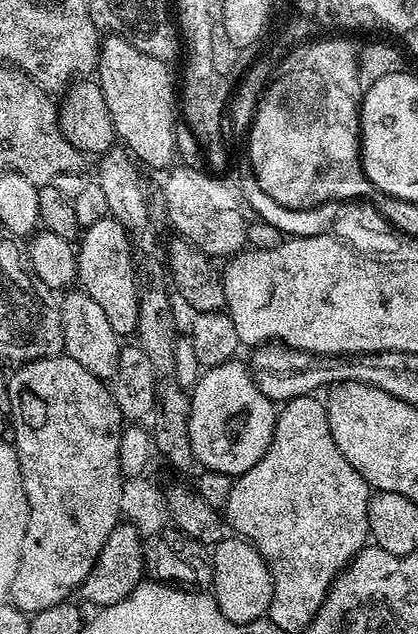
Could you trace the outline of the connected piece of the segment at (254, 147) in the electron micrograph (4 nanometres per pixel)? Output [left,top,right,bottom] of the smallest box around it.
[248,34,368,211]

